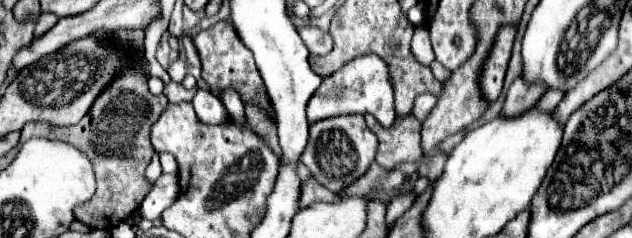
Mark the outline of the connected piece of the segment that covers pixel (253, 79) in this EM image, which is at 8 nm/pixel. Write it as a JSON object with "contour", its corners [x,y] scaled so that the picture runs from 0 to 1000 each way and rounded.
{"contour":[[[347,88],[337,113],[315,130],[312,147],[305,147],[305,181],[315,214],[318,273],[321,273],[321,332],[331,357],[331,382],[337,382],[340,399],[350,399],[356,374],[369,374],[381,399],[381,424],[388,441],[403,441],[413,466],[419,466],[422,483],[429,483],[429,500],[435,500],[432,433],[426,433],[426,399],[422,399],[419,349],[403,282],[400,231],[375,164],[375,139],[362,88]]]}

